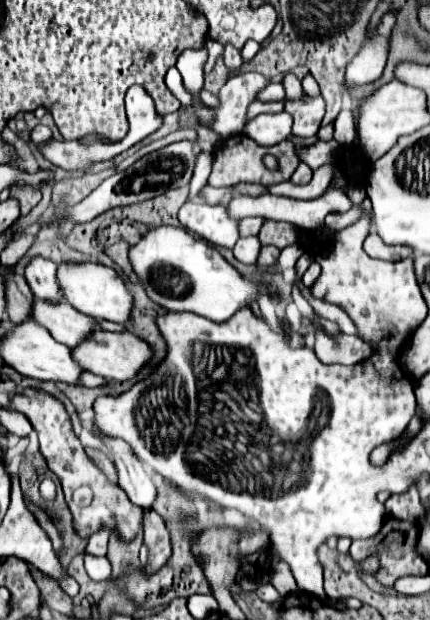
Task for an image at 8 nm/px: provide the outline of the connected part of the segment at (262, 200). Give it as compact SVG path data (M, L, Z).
M329 189L325 195L317 197L313 200L296 200L291 197L273 197L273 193L265 193L261 197L235 197L227 203L227 213L231 213L235 219L243 219L243 217L267 217L267 219L273 219L273 221L287 221L287 223L293 223L301 229L307 229L307 231L313 231L313 229L319 229L323 225L323 219L329 215L329 213L345 213L349 211L353 205L351 205L351 199L339 191L339 189Z

